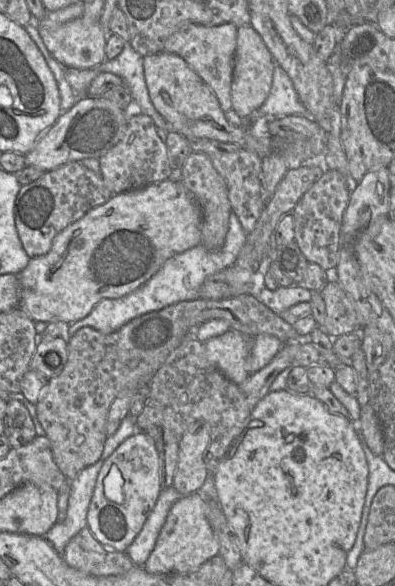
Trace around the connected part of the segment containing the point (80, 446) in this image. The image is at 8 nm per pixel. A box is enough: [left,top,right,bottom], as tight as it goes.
[35,293,309,481]

